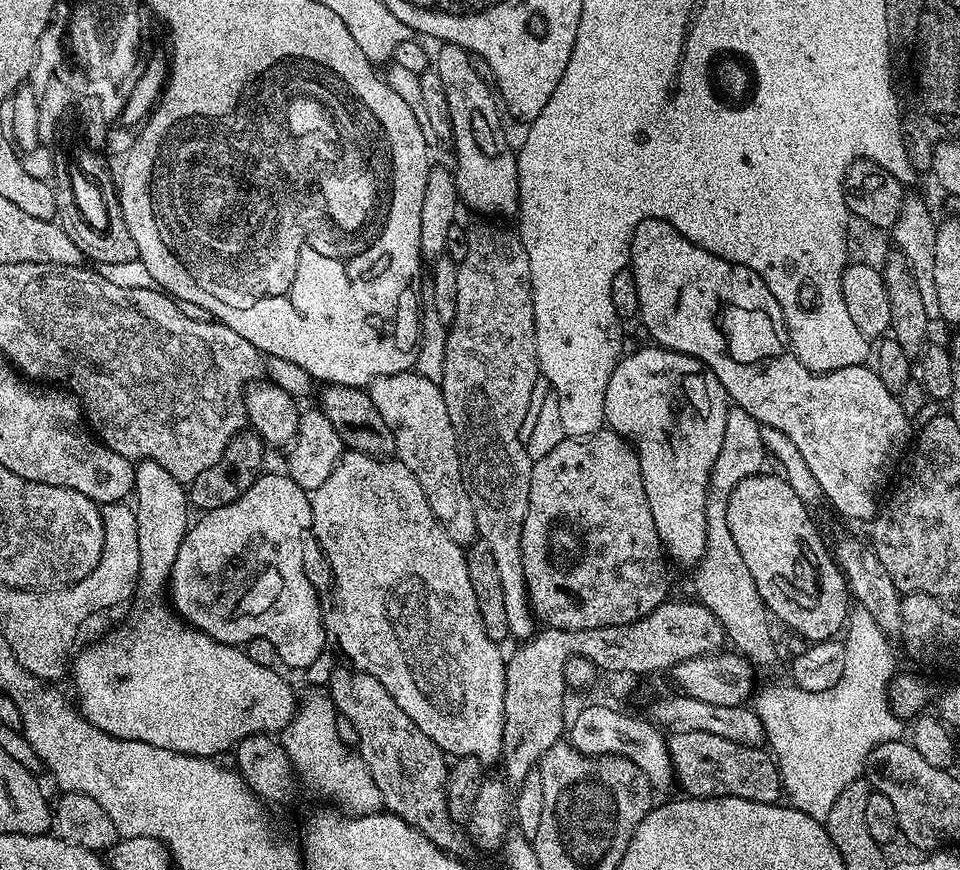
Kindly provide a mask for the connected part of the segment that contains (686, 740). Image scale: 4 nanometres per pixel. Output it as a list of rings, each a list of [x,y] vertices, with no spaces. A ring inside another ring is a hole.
[[[702,730],[673,732],[667,741],[675,779],[688,791],[685,793],[689,797],[733,796],[763,804],[774,804],[781,799],[780,771],[776,769],[775,759],[763,747],[751,748]]]

